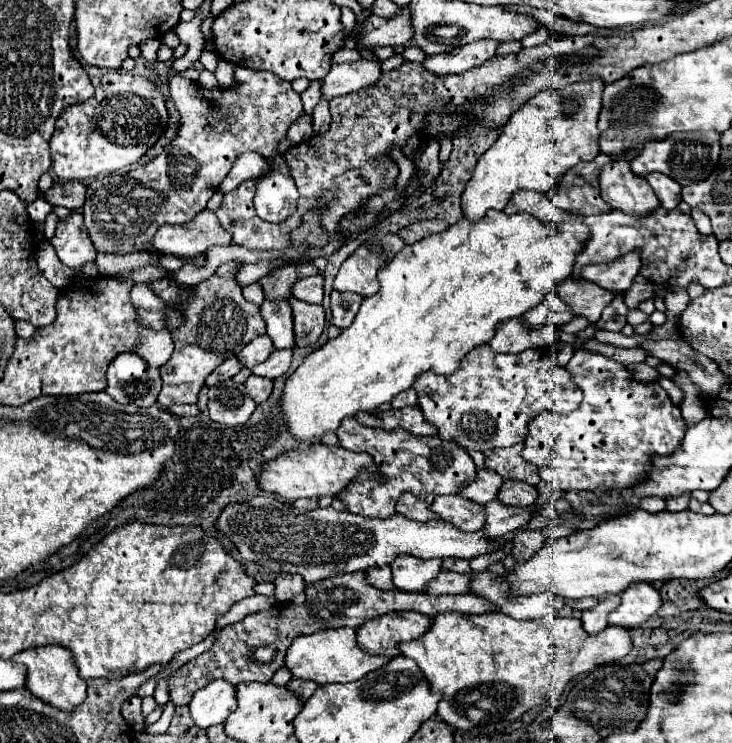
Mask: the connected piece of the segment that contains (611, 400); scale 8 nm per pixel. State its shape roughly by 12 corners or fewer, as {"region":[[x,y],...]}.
{"region":[[587,349],[579,411],[533,417],[521,451],[559,491],[621,491],[687,425],[661,385]]}

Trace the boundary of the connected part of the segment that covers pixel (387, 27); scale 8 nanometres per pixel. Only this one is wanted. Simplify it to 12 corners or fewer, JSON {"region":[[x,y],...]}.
{"region":[[409,7],[363,23],[363,45],[405,45],[413,37]]}

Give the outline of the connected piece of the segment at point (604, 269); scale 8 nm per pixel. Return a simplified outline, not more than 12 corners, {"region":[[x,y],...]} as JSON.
{"region":[[627,253],[611,263],[585,265],[581,279],[623,293],[641,269]]}

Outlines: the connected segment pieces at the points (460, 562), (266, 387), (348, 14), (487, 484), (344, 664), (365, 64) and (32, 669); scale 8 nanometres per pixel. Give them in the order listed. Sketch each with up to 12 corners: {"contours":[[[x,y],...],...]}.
{"contours":[[[443,559],[443,569],[471,573],[467,559]],[[251,375],[245,381],[255,403],[269,399],[273,381]],[[341,7],[343,33],[351,35],[355,29],[355,15],[347,7]],[[491,469],[477,471],[461,495],[485,505],[497,497],[503,479]],[[357,629],[297,637],[293,677],[349,683],[383,667],[357,645]],[[373,59],[331,65],[323,97],[333,99],[373,85],[381,63]],[[59,645],[21,651],[29,691],[61,711],[87,697],[73,655]]]}

